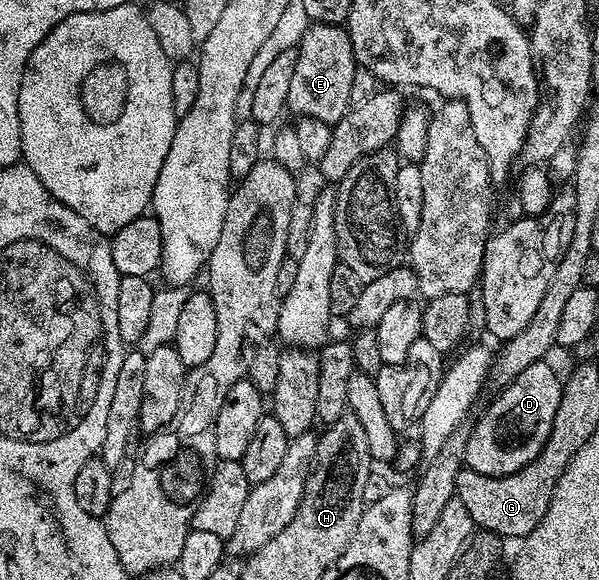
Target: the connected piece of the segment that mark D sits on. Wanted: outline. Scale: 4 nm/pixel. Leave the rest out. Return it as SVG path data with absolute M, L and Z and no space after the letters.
M544 360L532 364L503 387L489 404L488 411L477 420L476 427L471 427L465 454L467 469L501 478L518 472L542 452L550 428L554 428L554 416L564 391L561 375L556 375L547 364Z

